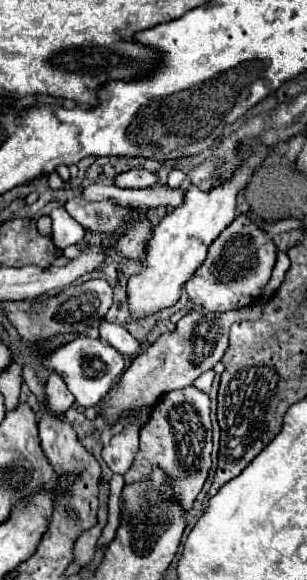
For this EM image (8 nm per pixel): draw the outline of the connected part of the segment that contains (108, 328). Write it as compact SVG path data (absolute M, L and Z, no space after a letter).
M106 319L100 323L100 339L110 343L122 355L138 355L140 353L140 343L136 339L132 339L132 335L124 327L110 323Z

